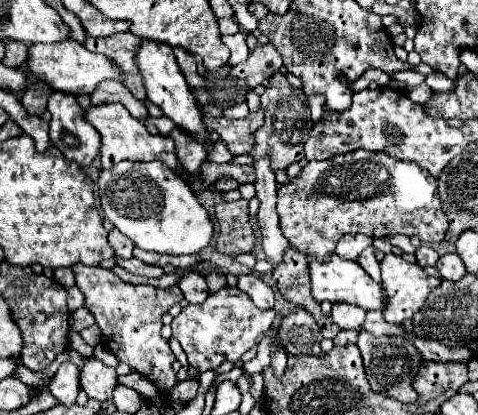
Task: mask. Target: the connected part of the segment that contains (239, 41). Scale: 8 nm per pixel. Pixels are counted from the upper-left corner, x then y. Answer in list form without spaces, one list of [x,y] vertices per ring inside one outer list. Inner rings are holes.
[[[239,31],[239,33],[235,33],[235,35],[223,35],[221,39],[223,39],[223,43],[229,47],[229,51],[231,51],[231,57],[229,57],[229,61],[227,61],[229,67],[233,67],[233,65],[237,65],[237,63],[241,63],[241,61],[247,61],[247,57],[249,57],[249,47],[247,47],[247,43],[245,43],[245,33],[243,33],[243,31]]]

